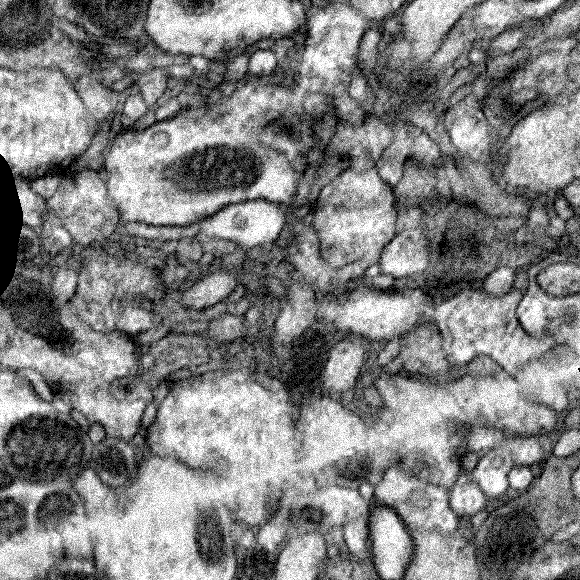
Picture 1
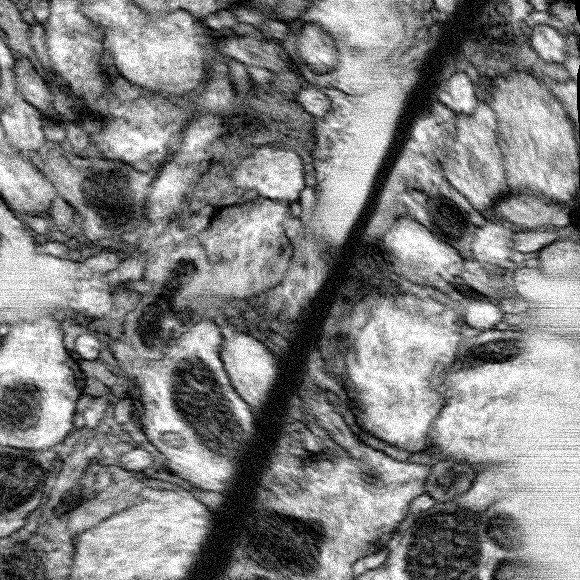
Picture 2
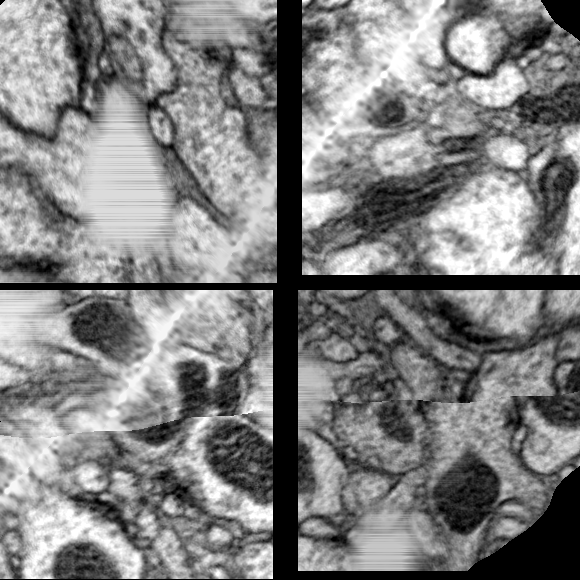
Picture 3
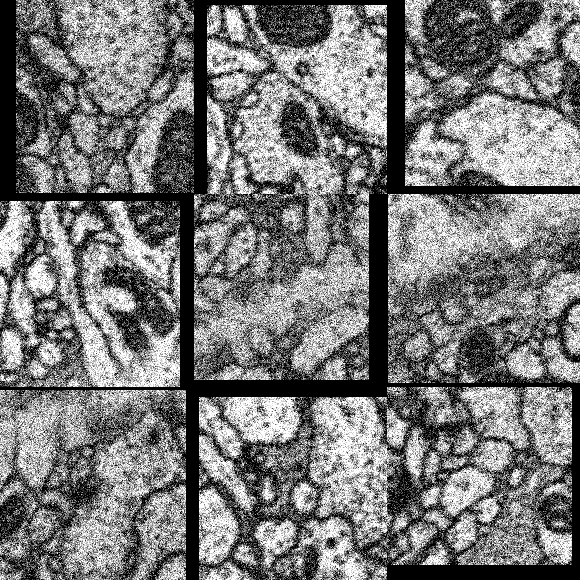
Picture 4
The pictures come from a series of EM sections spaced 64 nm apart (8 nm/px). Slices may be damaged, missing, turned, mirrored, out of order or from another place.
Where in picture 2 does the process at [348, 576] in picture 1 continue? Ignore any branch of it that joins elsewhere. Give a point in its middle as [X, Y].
[561, 258]

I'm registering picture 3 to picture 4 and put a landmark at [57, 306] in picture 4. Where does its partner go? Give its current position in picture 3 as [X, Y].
[80, 444]

